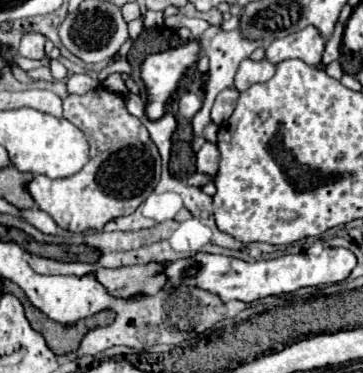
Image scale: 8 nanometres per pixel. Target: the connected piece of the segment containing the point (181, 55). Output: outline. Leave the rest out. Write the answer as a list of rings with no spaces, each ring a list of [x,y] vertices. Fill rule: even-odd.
[[[179,29],[179,37],[181,37],[183,45],[177,45],[175,49],[167,49],[161,53],[151,53],[141,63],[141,78],[146,86],[149,101],[145,113],[151,121],[161,119],[165,115],[165,105],[167,105],[165,101],[168,101],[175,93],[178,83],[181,77],[187,73],[187,69],[193,67],[195,63],[199,63],[199,59],[203,57],[203,53],[201,53],[203,43],[199,37],[193,37],[189,29]]]

